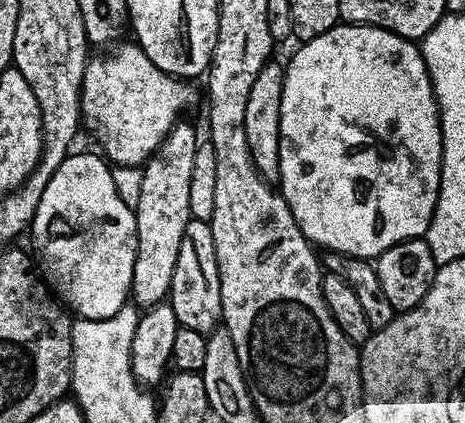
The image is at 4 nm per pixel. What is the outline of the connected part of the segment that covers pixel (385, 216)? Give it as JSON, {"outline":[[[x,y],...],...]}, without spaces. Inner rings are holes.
{"outline":[[[344,22],[327,30],[327,34],[319,34],[319,38],[304,41],[300,47],[285,64],[283,102],[279,106],[279,191],[285,197],[299,230],[318,249],[339,252],[342,256],[356,256],[358,260],[379,257],[388,248],[401,244],[404,240],[424,237],[435,214],[441,189],[441,115],[437,112],[433,83],[421,57],[420,47],[414,41],[405,40],[386,28]]]}

